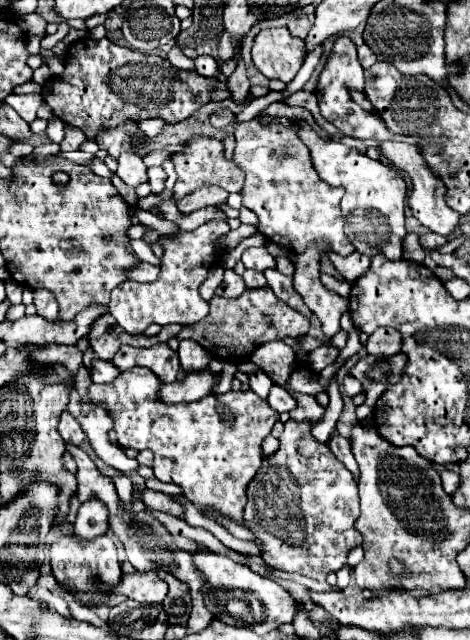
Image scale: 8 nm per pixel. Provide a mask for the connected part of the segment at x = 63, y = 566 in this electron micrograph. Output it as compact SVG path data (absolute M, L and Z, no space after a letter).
M73 534L61 536L61 540L51 544L49 554L51 554L53 574L65 588L69 588L71 592L75 592L75 590L89 592L89 594L79 598L87 606L89 604L95 606L97 600L99 600L97 598L99 590L93 584L95 576L105 584L117 584L119 578L121 578L121 568L119 568L119 560L117 560L117 548L115 548L113 540L107 534L105 536L97 536L97 540L77 540Z

